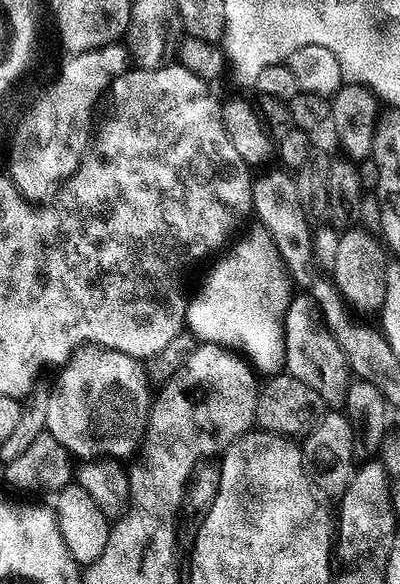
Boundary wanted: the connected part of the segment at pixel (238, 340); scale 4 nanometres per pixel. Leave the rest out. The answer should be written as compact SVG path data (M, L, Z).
M256 228L250 231L241 242L235 242L233 241L230 248L225 249L211 263L212 271L205 276L200 291L189 297L184 317L186 330L201 343L223 346L233 352L239 351L252 363L253 370L261 375L279 374L285 369L283 321L288 303L294 297L294 283L288 269L284 267L284 261L275 246L272 235L267 230Z

